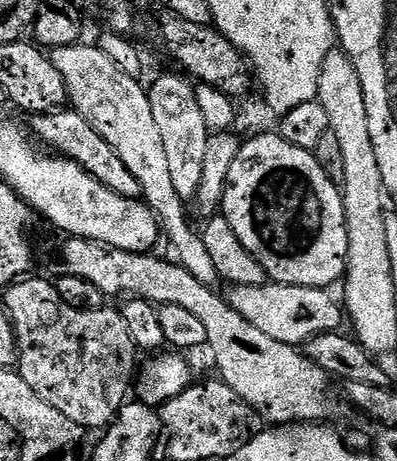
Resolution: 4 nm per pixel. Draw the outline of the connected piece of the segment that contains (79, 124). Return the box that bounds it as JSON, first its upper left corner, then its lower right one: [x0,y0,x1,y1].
[28,110,141,200]

